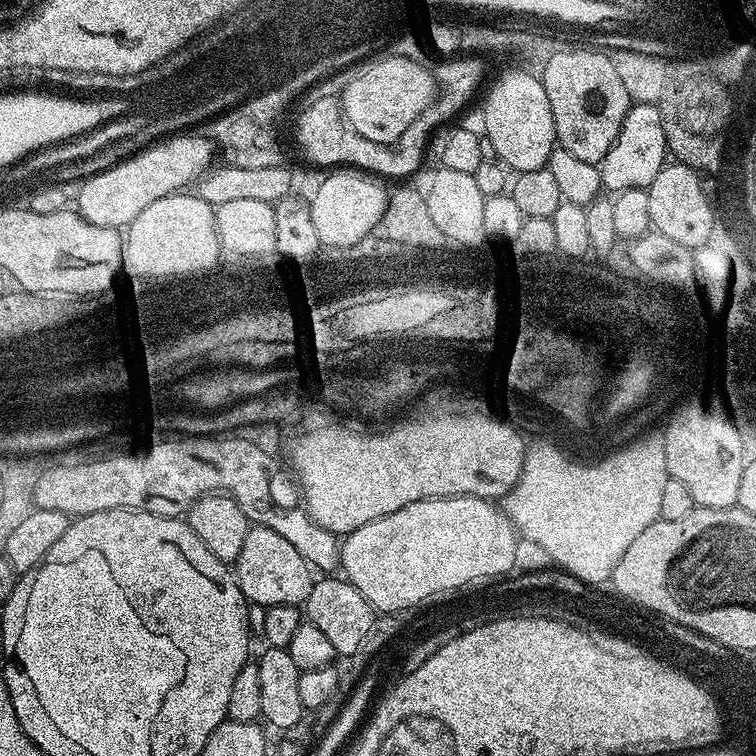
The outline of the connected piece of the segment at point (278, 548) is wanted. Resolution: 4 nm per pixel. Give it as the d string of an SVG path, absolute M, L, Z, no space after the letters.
M264 524L249 527L246 542L242 542L242 551L234 562L234 575L249 605L261 604L264 610L283 604L303 605L314 583L314 572L308 561L278 534L278 530Z

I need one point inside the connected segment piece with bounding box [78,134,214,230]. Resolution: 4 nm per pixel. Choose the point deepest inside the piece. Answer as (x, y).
(164, 168)

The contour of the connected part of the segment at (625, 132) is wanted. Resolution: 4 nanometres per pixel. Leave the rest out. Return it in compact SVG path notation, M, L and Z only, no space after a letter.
M633 103L623 120L622 130L619 131L614 146L598 165L603 189L617 192L627 188L647 188L664 167L667 152L665 134L658 110L652 104Z

